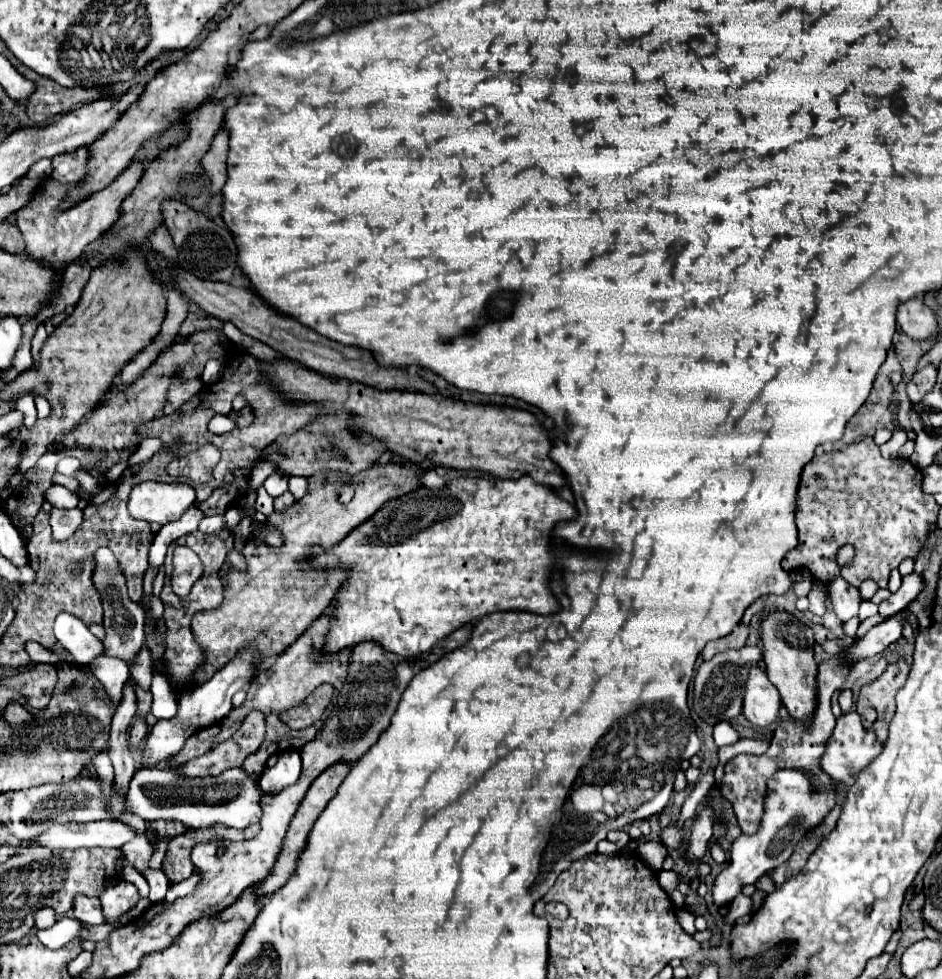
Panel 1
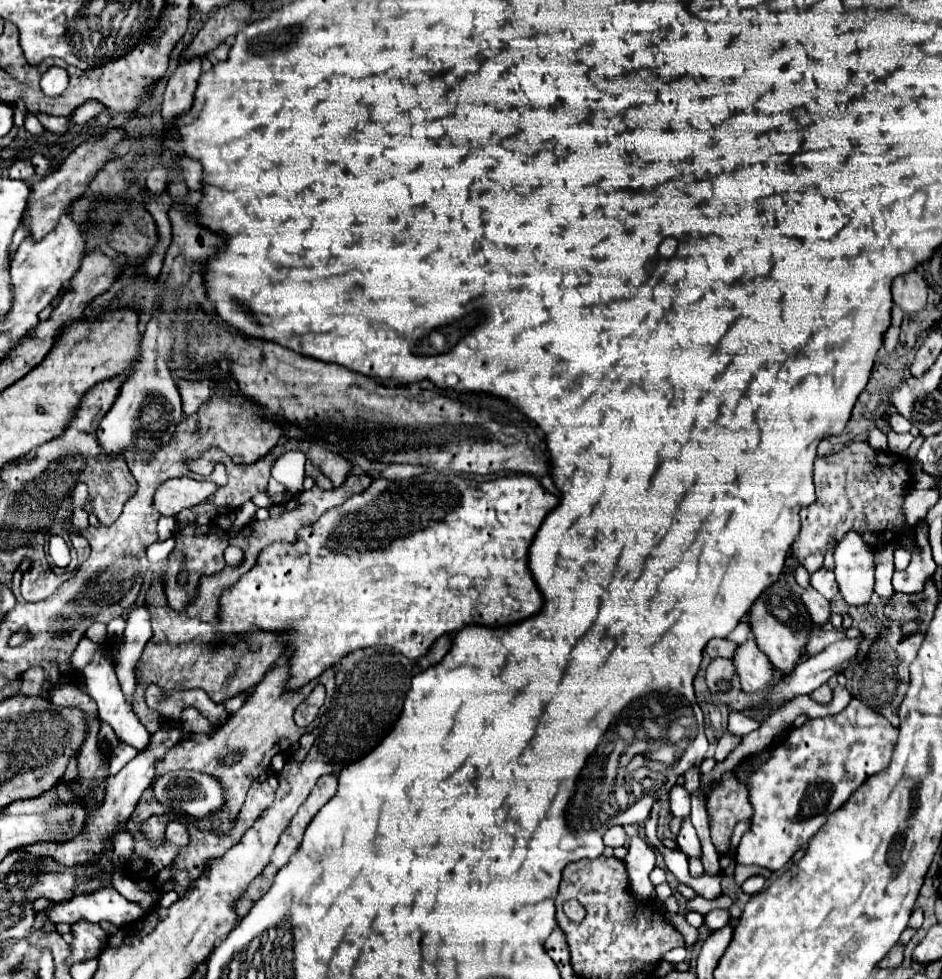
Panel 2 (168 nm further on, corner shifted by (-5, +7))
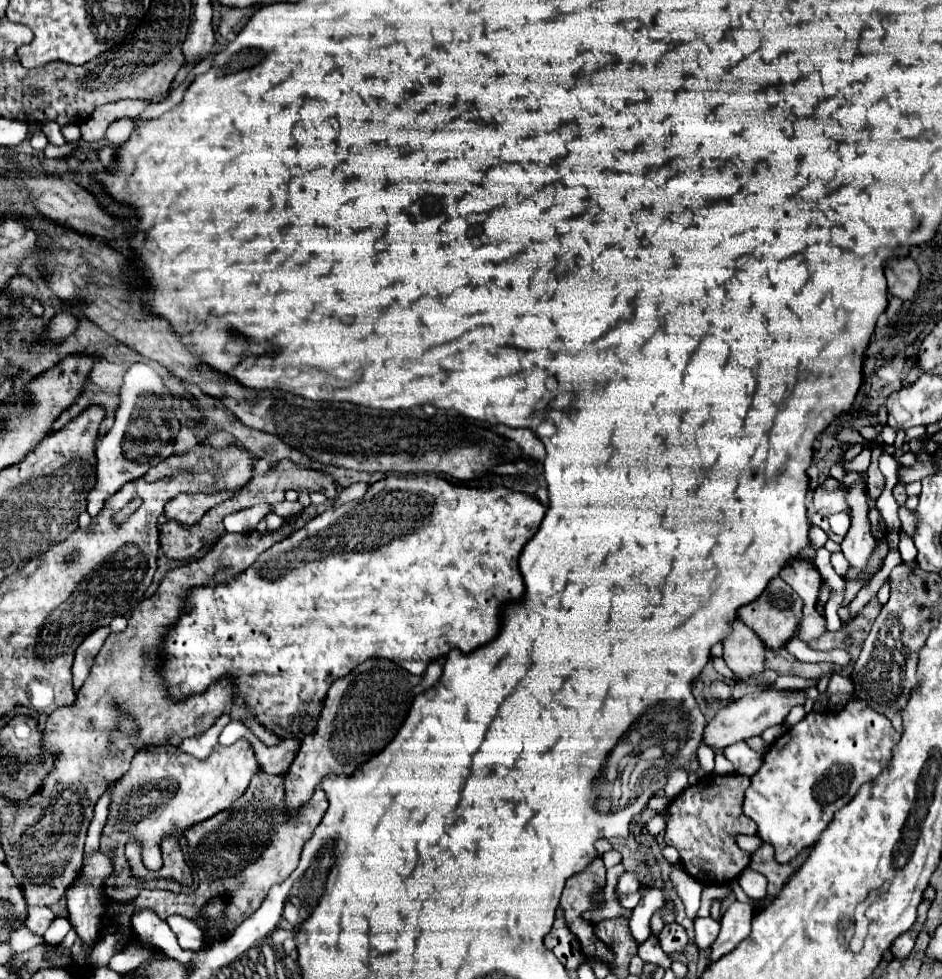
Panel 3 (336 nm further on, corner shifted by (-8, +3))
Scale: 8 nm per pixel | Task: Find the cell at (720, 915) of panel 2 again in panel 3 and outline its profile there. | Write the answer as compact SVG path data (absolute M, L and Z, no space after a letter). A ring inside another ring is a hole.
M713 917L695 919L695 943L699 949L709 949L719 935L719 921Z

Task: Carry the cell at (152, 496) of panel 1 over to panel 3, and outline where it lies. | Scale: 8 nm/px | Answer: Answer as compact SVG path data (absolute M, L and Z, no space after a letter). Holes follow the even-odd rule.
M181 493L165 505L165 517L173 519L173 521L179 521L179 523L185 523L185 525L193 525L211 507L213 507L213 495Z

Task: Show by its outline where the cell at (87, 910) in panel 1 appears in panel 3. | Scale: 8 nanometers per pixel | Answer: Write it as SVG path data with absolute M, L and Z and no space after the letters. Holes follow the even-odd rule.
M29 907L27 911L27 927L37 933L43 935L47 931L47 927L57 919L57 915L49 909L49 907Z

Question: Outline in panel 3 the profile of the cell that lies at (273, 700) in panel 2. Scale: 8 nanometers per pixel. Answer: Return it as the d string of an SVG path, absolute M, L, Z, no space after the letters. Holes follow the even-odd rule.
M239 739L229 747L215 745L205 761L191 759L191 755L173 745L141 749L111 795L109 817L101 835L101 847L115 853L115 871L105 881L105 895L113 901L133 901L143 889L143 881L131 873L131 865L125 857L125 843L131 837L137 837L143 843L145 867L159 871L163 865L159 851L161 837L175 827L185 829L229 809L231 803L245 793L251 777L259 769L257 757L245 739Z

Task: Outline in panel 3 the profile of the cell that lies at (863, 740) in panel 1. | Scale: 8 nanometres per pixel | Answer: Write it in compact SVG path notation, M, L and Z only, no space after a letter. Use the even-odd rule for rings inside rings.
M855 699L853 703L849 703L849 705L847 705L845 709L841 709L841 711L809 713L801 723L789 727L777 741L773 741L773 745L771 745L771 747L765 751L765 755L763 755L763 765L761 765L761 769L751 777L751 785L749 785L747 791L745 791L743 813L745 813L749 819L753 819L753 821L757 823L757 835L759 835L765 843L769 843L769 845L775 849L775 859L777 859L777 863L789 863L791 859L795 859L801 851L805 851L807 847L811 847L811 845L819 839L819 835L825 831L825 827L829 827L829 823L831 823L831 819L833 819L833 813L839 811L841 807L845 807L845 805L855 797L855 793L859 791L859 787L861 787L865 781L873 781L873 779L889 765L889 761L891 761L891 751L893 751L893 747L897 745L899 737L901 737L901 735L893 729L891 721L889 721L885 715L881 715L881 713L877 713L877 711L873 711L873 709L869 709L863 701Z

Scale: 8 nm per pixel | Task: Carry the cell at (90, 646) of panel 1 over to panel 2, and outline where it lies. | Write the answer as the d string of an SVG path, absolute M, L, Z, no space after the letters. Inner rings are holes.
M106 643L98 645L98 651L96 651L94 659L92 659L84 669L80 669L80 675L82 675L80 679L82 679L82 683L84 683L84 691L98 703L98 715L100 715L102 723L108 723L108 725L112 727L114 735L116 735L122 743L126 743L126 745L130 745L130 747L142 751L142 749L150 743L150 733L148 733L146 727L140 723L138 715L134 713L132 705L126 701L126 697L124 697L124 693L122 693L122 689L120 689L120 681L118 681L118 677L116 677L114 665L110 663L110 645L106 645Z

